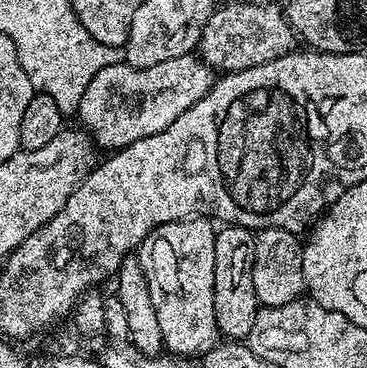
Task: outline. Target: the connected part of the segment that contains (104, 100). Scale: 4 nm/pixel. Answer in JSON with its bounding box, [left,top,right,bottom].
[76,54,215,150]

